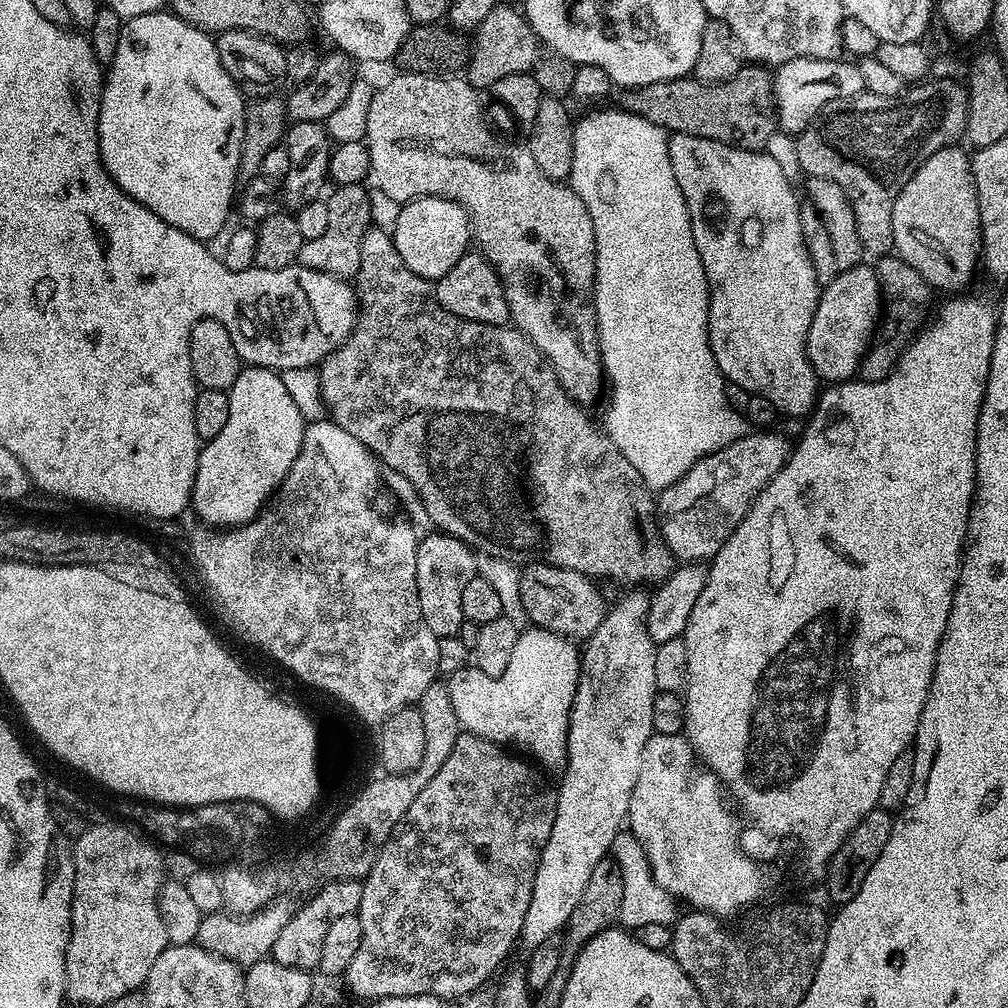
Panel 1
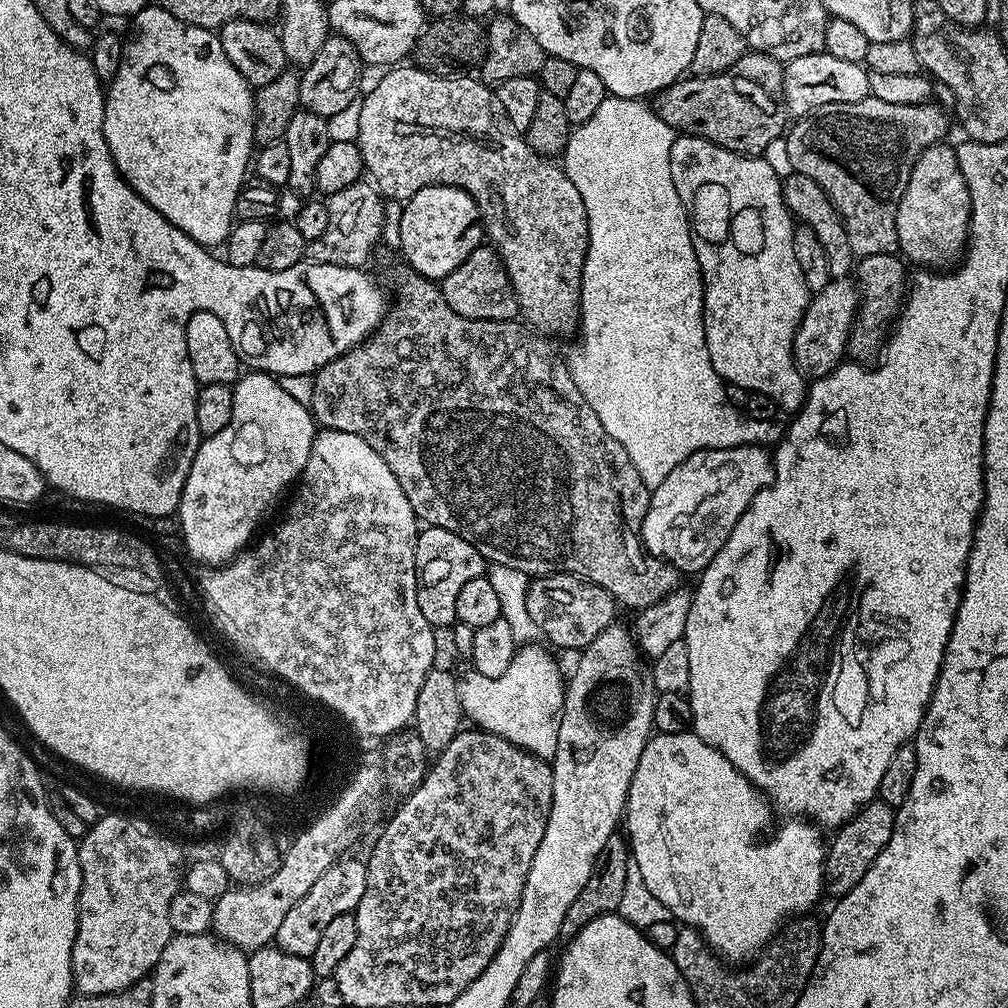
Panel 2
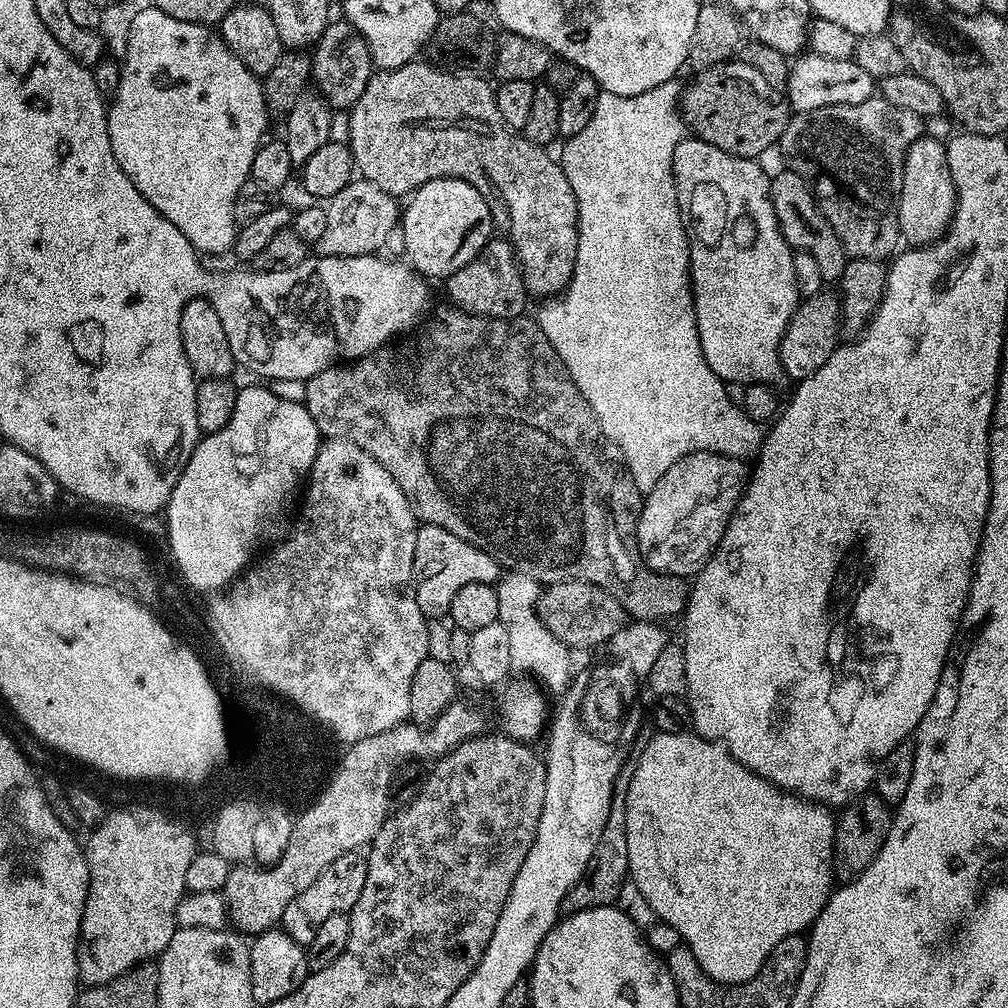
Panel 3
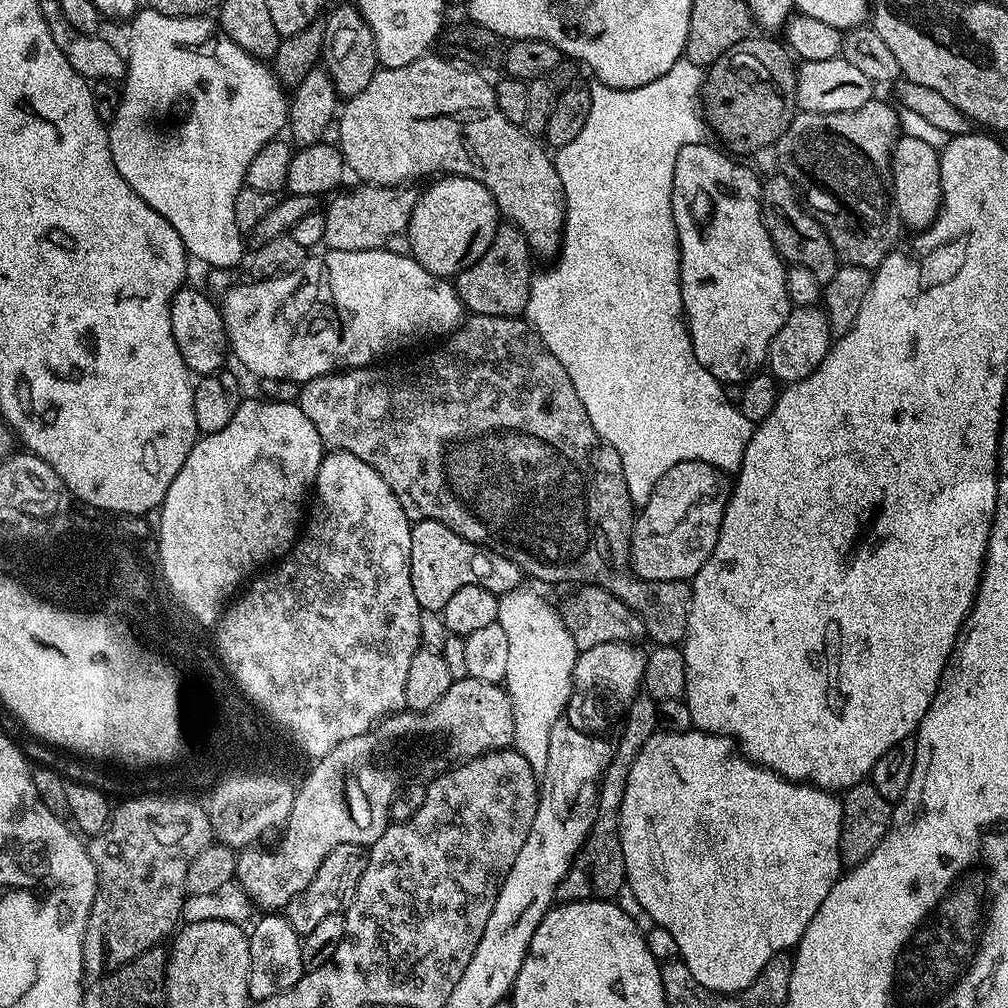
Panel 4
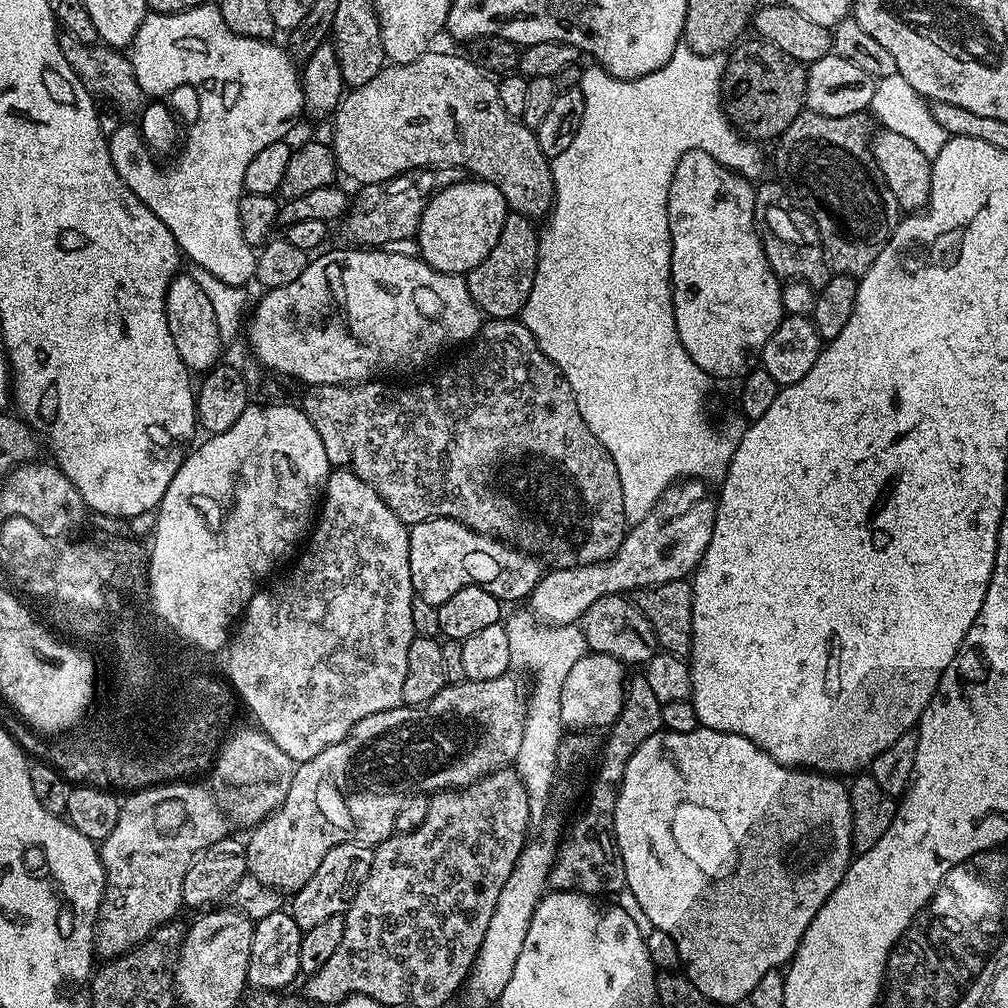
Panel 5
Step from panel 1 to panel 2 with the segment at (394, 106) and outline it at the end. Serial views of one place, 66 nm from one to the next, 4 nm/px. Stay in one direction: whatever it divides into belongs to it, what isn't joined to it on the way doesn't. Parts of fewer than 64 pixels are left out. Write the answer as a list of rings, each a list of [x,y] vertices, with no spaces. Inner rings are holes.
[[[392,66],[388,72],[366,95],[359,101],[360,113],[358,114],[358,134],[356,143],[360,145],[360,153],[364,159],[364,167],[367,175],[374,181],[375,187],[379,189],[385,197],[407,202],[418,190],[422,190],[428,184],[453,184],[455,188],[466,190],[476,199],[476,205],[480,207],[480,218],[484,222],[484,230],[491,247],[502,258],[506,266],[506,274],[512,283],[512,289],[516,295],[516,300],[520,304],[523,319],[535,331],[548,338],[557,338],[563,332],[577,331],[580,323],[580,287],[582,286],[582,270],[584,269],[584,259],[588,249],[588,219],[586,218],[586,206],[582,202],[582,194],[578,194],[578,189],[574,187],[574,182],[564,173],[563,167],[551,159],[537,155],[534,149],[528,146],[528,141],[523,135],[513,134],[511,131],[502,129],[496,125],[497,113],[491,112],[488,105],[494,102],[494,92],[483,79],[472,74],[453,74],[450,76],[439,76],[433,72],[423,72],[415,66]]]

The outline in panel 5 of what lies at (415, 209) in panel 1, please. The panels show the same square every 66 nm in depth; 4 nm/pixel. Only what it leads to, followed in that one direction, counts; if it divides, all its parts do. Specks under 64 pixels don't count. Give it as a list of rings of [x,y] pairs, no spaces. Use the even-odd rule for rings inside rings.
[[[461,178],[457,184],[441,188],[428,199],[414,237],[420,247],[420,259],[439,272],[467,274],[494,250],[509,211],[502,190],[485,180]]]

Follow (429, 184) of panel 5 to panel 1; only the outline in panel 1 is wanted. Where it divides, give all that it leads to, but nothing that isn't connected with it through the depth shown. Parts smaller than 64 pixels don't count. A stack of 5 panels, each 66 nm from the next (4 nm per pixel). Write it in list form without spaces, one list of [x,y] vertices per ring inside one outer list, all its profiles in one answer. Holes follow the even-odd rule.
[[[342,184],[331,189],[332,197],[326,200],[330,222],[319,238],[304,242],[299,263],[306,268],[336,276],[339,280],[351,281],[356,277],[362,262],[362,238],[373,223],[372,200],[366,189],[364,184]]]

